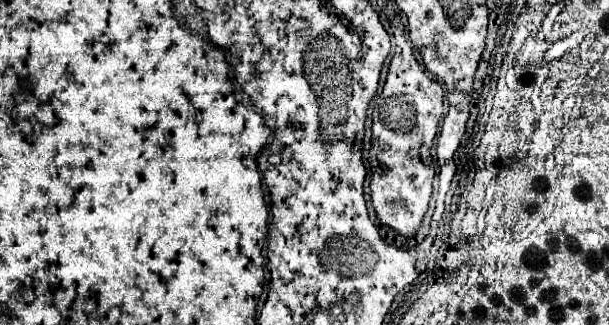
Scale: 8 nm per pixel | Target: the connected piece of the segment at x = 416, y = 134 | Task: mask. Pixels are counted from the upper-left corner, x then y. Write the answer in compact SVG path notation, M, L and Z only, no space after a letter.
M398 39L382 95L374 97L372 101L372 133L380 143L380 171L374 173L374 177L370 179L370 189L372 207L378 221L382 225L388 225L402 237L412 237L412 233L418 231L422 217L428 211L434 170L435 177L438 177L437 157L433 153L430 155L430 149L438 133L438 123L443 117L443 97L444 91L440 83L430 79L426 71L420 69L420 63L414 57L412 43L408 39Z

